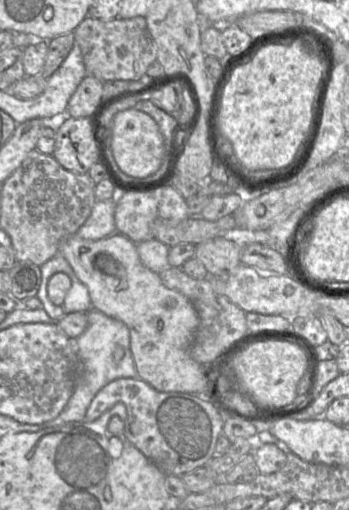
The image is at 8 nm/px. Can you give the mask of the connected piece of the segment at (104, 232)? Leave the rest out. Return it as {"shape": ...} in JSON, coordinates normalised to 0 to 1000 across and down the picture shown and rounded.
{"shape":[[[332,386],[275,394],[255,425],[209,463],[284,471],[335,455],[327,431],[330,406]]]}

